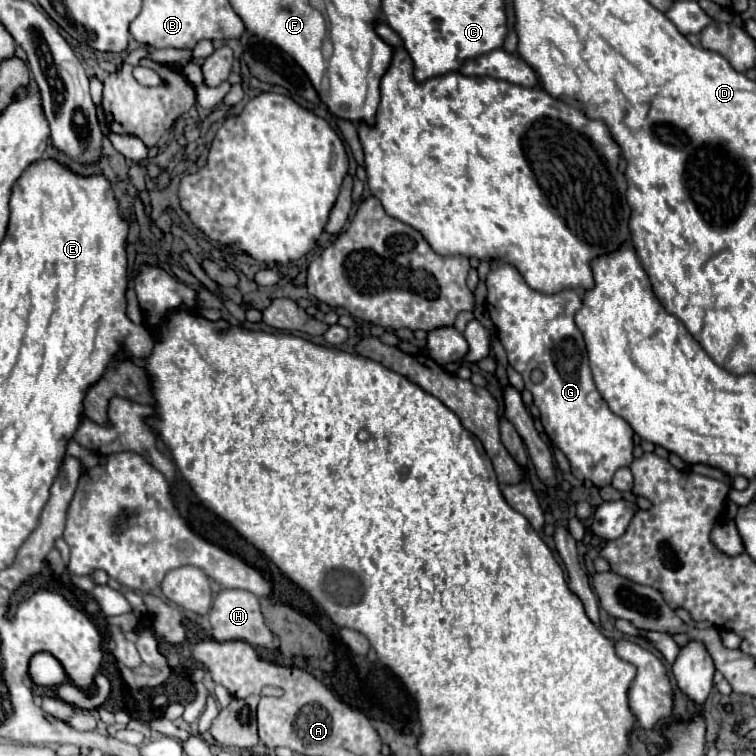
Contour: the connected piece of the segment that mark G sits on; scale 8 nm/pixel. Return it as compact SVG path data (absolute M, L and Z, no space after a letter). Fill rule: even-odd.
M504 262L490 270L486 288L486 310L496 326L510 366L522 374L526 388L534 396L534 404L540 408L540 420L552 446L566 454L572 474L578 480L592 480L598 488L608 486L614 472L630 466L634 460L634 432L624 418L608 408L594 384L584 338L574 322L584 294L580 290L540 294L524 282L514 266ZM534 370L542 372L542 380L532 380Z

